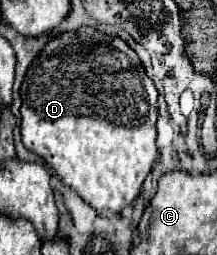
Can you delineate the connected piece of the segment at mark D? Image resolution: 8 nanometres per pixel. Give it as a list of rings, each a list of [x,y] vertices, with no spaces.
[[[83,27],[77,33],[63,33],[59,37],[53,37],[43,47],[41,55],[27,69],[25,81],[21,85],[21,97],[23,97],[23,105],[21,105],[21,135],[23,135],[23,145],[29,151],[33,151],[39,157],[43,157],[45,163],[61,177],[63,185],[69,187],[71,191],[75,191],[97,213],[101,213],[101,211],[107,209],[107,211],[119,215],[125,207],[129,207],[129,205],[135,203],[135,199],[141,193],[141,185],[143,185],[145,177],[151,173],[151,165],[153,165],[153,161],[159,155],[157,153],[157,145],[155,145],[155,139],[157,139],[157,129],[155,129],[155,123],[157,123],[157,95],[159,93],[157,93],[153,81],[145,75],[145,69],[143,69],[139,57],[135,55],[133,49],[129,49],[123,43],[123,39],[119,39],[119,37],[107,37],[107,35],[103,35],[101,31],[97,31],[93,27]]]

